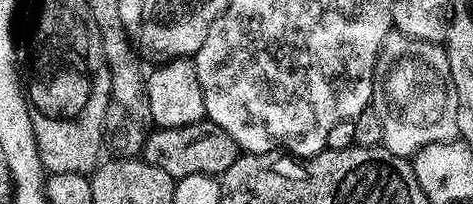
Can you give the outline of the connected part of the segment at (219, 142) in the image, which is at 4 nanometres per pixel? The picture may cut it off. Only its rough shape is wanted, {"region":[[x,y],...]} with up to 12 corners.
{"region":[[207,120],[153,129],[143,161],[173,180],[223,176],[236,141]]}

